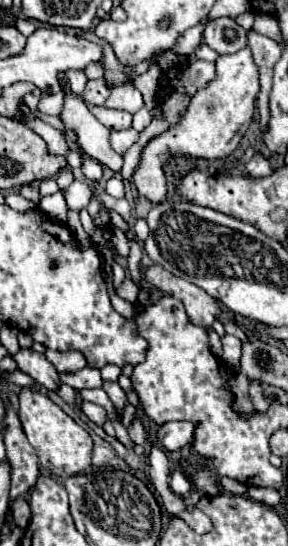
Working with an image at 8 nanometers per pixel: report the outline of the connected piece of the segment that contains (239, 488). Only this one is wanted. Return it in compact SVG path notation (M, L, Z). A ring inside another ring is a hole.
M220 478L220 486L224 492L230 492L230 494L246 494L246 490L248 490L246 484L232 480L232 478Z

